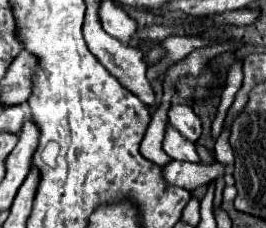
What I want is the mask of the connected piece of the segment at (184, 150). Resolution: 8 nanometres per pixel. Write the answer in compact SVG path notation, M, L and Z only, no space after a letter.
M167 123L167 129L165 129L165 141L163 141L163 149L169 157L177 159L177 161L189 161L189 163L201 163L199 155L197 155L197 149L195 149L195 143L187 141L185 137L181 137L181 133L177 129L173 129L169 123Z

